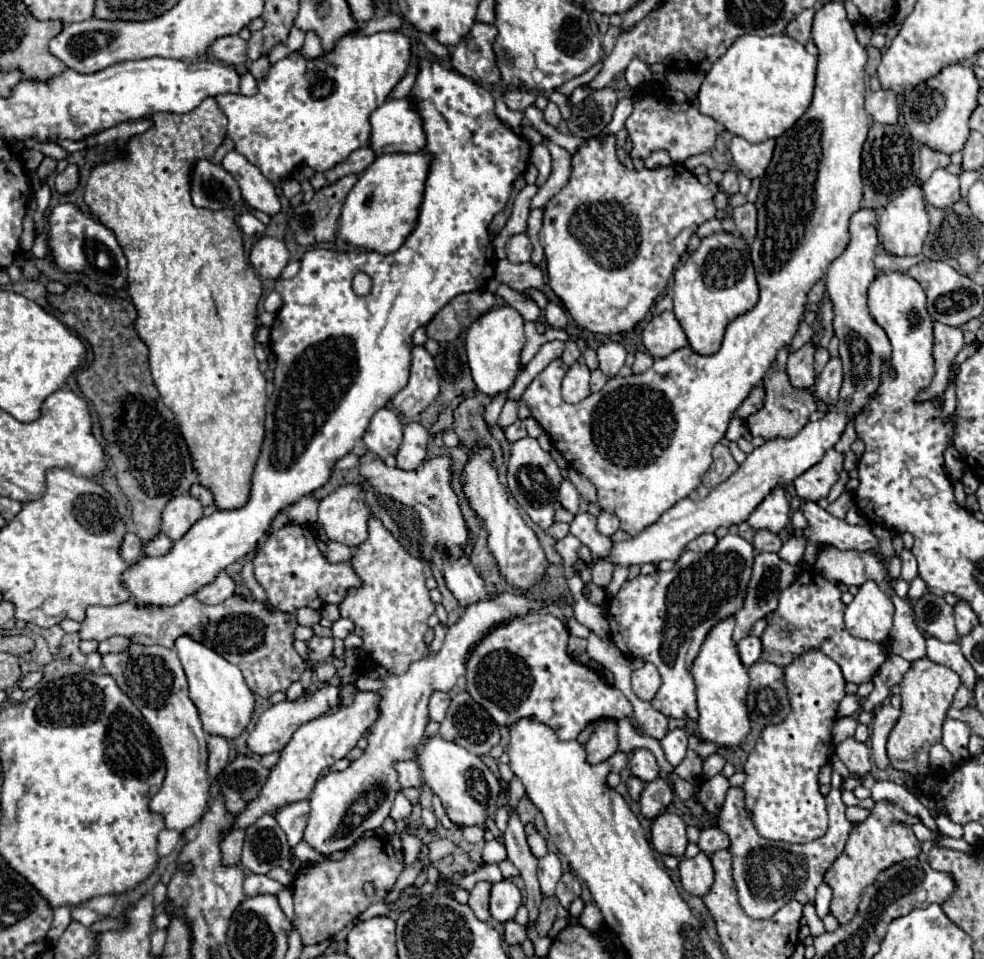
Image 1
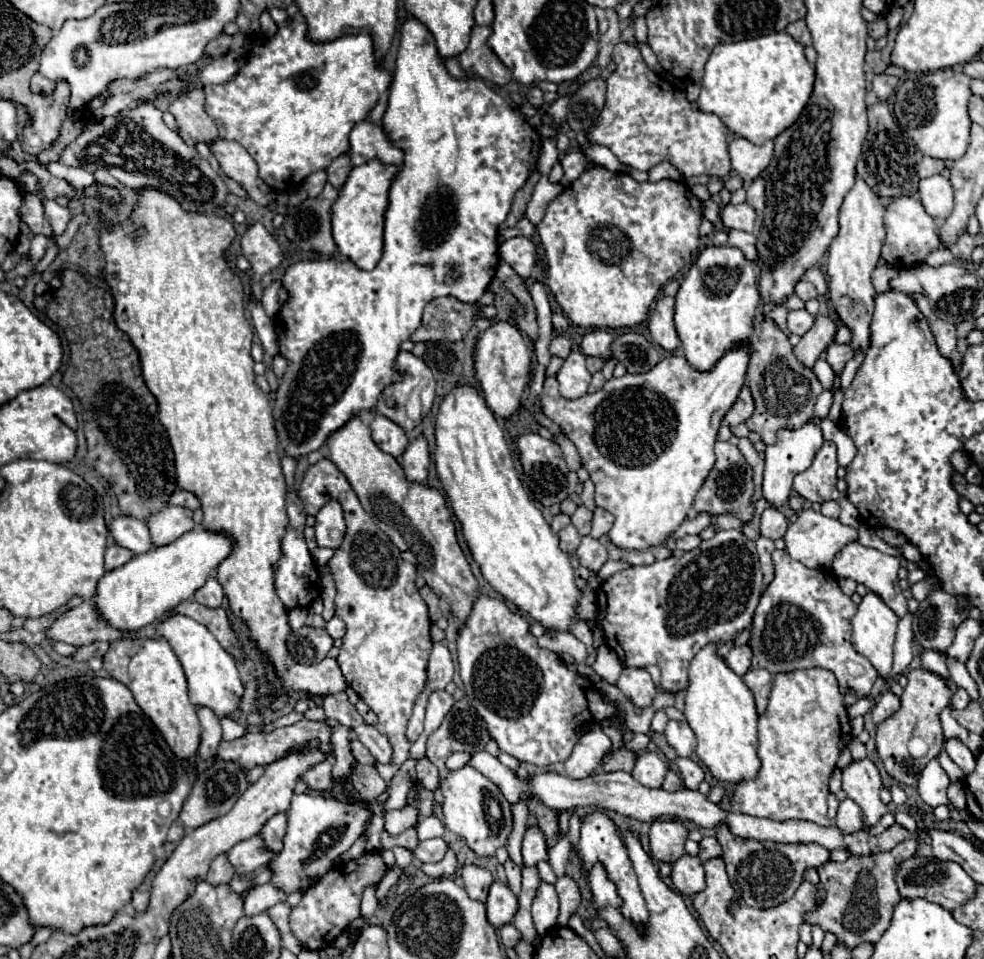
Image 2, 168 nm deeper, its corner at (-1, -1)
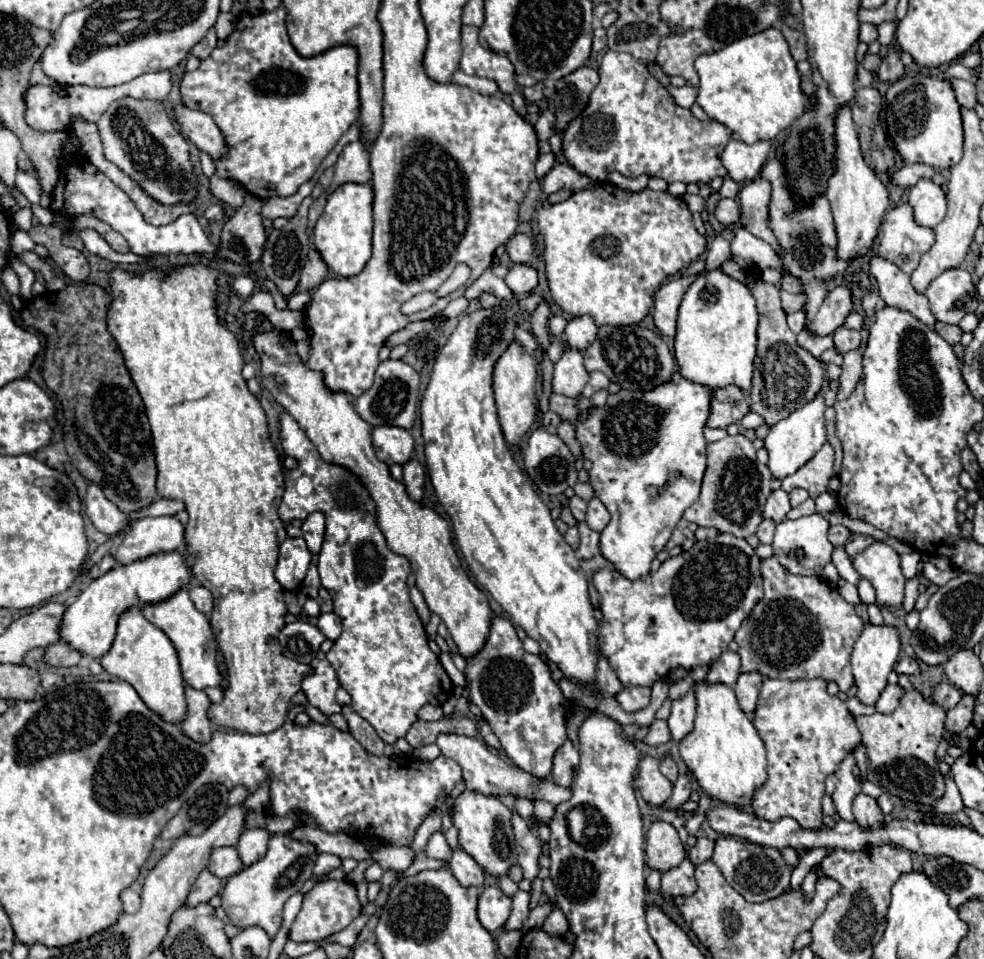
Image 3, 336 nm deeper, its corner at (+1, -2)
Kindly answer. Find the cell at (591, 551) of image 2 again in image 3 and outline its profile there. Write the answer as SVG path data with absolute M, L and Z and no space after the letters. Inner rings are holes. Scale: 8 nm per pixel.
M580 522L578 530L580 530L580 548L576 550L576 558L590 560L590 558L598 556L600 554L600 534L594 532L592 528L588 528L586 522Z

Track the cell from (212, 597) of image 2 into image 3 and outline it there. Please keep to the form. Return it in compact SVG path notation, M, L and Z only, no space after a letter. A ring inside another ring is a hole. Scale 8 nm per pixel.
M194 584L188 592L190 592L190 600L194 602L194 606L196 606L204 616L210 616L212 606L214 606L212 592L210 592L206 586L202 586L202 584Z

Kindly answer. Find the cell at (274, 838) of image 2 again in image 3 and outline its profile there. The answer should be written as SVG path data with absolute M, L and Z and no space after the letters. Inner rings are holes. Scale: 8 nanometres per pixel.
M252 828L252 830L246 830L244 836L240 836L240 844L236 846L236 850L240 852L244 866L252 866L256 860L264 856L270 836L272 834L268 828Z

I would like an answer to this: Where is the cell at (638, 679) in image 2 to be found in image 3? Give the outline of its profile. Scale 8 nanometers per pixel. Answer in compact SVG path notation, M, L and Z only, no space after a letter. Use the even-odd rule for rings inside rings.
M626 686L620 694L616 694L616 700L626 712L642 710L650 704L650 688L646 686Z

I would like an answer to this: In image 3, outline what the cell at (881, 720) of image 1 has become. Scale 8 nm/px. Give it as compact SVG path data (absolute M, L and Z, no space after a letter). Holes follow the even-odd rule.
M888 684L884 688L884 692L880 694L878 702L874 704L876 712L880 712L880 714L894 712L898 708L898 704L900 704L900 696L902 696L902 688L898 684Z

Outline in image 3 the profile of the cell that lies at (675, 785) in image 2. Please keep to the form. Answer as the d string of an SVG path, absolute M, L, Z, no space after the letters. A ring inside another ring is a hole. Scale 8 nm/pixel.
M662 758L662 762L660 762L660 772L662 772L670 782L676 782L676 778L678 778L678 766L676 766L676 762L674 762L672 758Z

